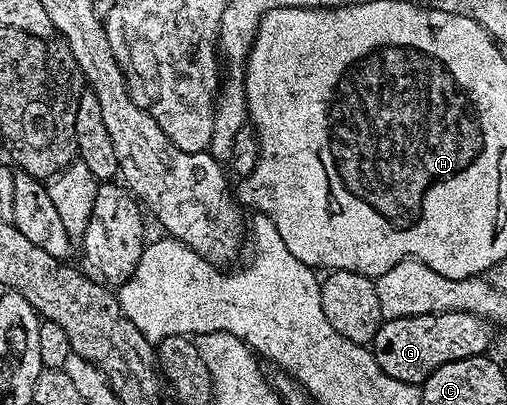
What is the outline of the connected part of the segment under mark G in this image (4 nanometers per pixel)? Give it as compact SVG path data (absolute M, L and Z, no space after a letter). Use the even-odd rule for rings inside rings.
M466 312L387 318L372 341L374 359L388 376L401 382L421 384L444 364L485 355L489 351L486 349L490 346L490 330L491 323Z

